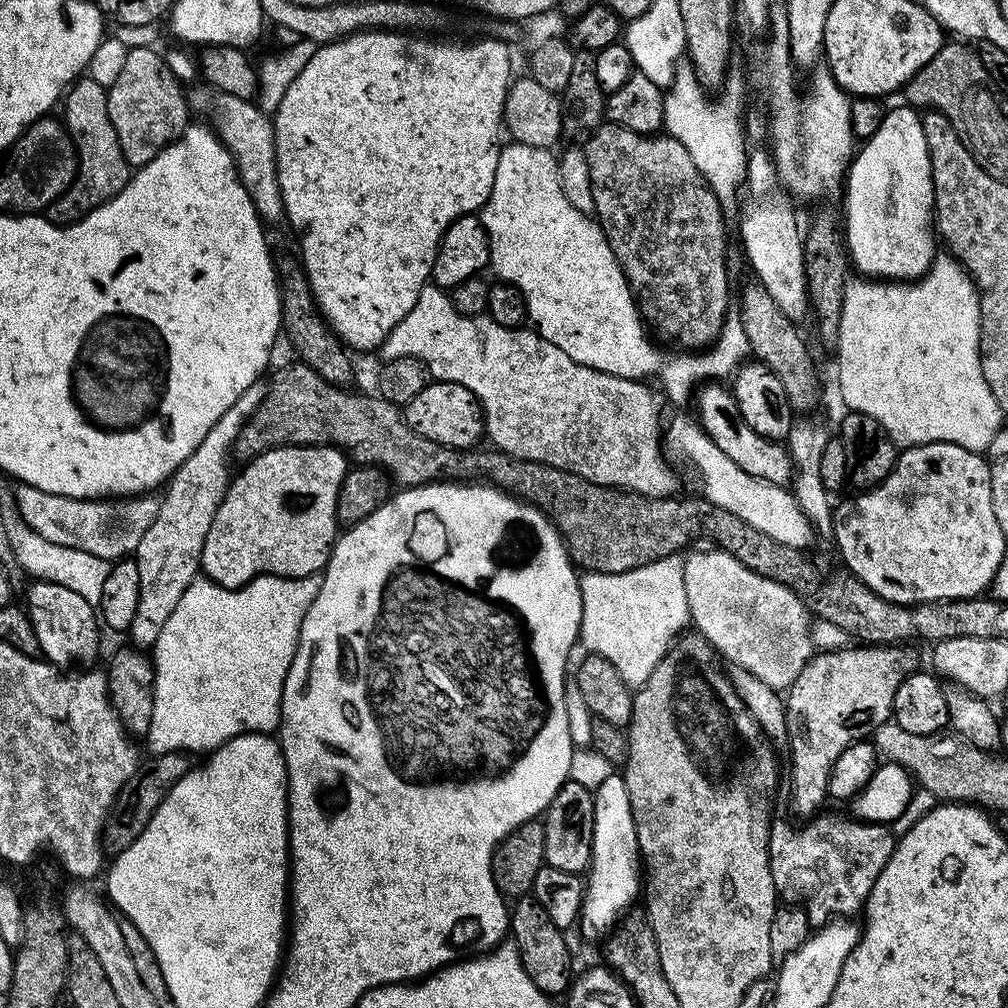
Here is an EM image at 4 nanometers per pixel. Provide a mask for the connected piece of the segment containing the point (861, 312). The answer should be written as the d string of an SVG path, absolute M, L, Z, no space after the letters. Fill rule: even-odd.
M948 254L937 255L926 275L911 282L881 282L875 278L856 278L847 285L844 296L844 313L841 318L840 368L844 377L840 380L840 396L848 403L847 407L853 412L870 414L880 423L888 436L897 446L914 444L957 444L971 452L983 453L998 434L1000 425L1006 413L994 402L994 394L990 394L990 386L986 386L986 378L982 378L980 365L980 294L972 283L971 276L965 272L960 261Z

